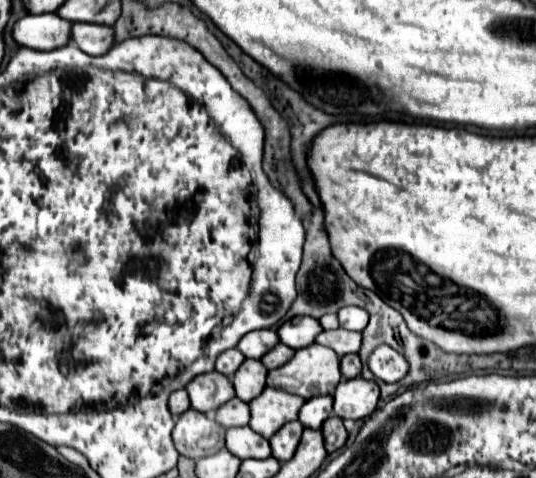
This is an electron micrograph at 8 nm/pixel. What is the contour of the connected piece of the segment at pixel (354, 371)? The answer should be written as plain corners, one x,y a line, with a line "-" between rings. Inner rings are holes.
357,354
341,356
339,366
341,366
341,376
343,378
357,378
361,374
361,360
359,360

